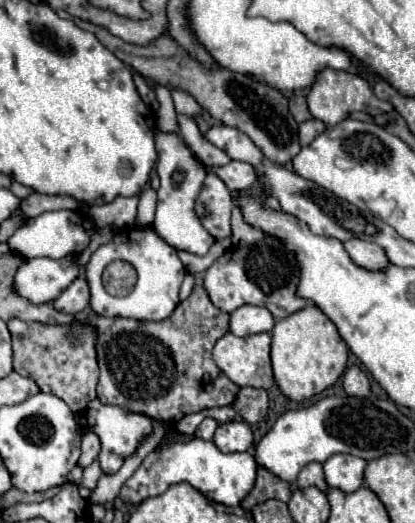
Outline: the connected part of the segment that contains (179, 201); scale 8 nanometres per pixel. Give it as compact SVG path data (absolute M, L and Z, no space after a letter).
M155 133L157 139L157 173L161 179L161 187L159 187L159 199L157 199L157 213L155 213L155 221L153 221L153 231L173 249L177 251L187 251L193 255L205 255L209 251L209 247L215 243L215 239L211 239L211 235L207 235L207 231L203 231L203 225L199 223L199 217L193 211L193 201L195 195L201 191L203 179L207 175L203 163L199 163L193 155L193 151L183 143L181 137L173 135L173 133Z

